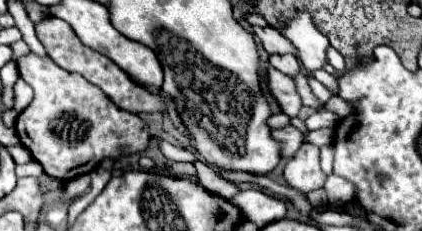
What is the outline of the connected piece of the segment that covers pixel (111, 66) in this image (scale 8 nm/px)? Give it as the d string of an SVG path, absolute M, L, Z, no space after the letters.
M49 17L41 23L35 25L35 31L37 31L37 37L39 41L45 45L45 51L47 55L57 61L59 67L67 69L67 71L75 71L75 73L81 73L87 81L91 81L93 85L97 85L117 107L129 111L129 113L153 113L153 111L159 111L163 113L165 111L165 103L161 97L149 93L147 89L143 89L141 85L137 83L131 83L131 77L127 77L127 73L123 73L111 59L107 59L105 55L97 53L97 51L91 51L87 45L81 45L79 37L75 35L75 31L61 19L57 17Z

